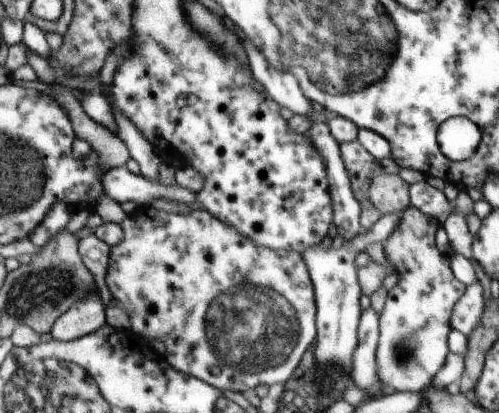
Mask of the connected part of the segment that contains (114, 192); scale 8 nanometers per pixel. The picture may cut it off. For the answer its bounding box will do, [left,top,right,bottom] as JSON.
[101,167,196,206]

